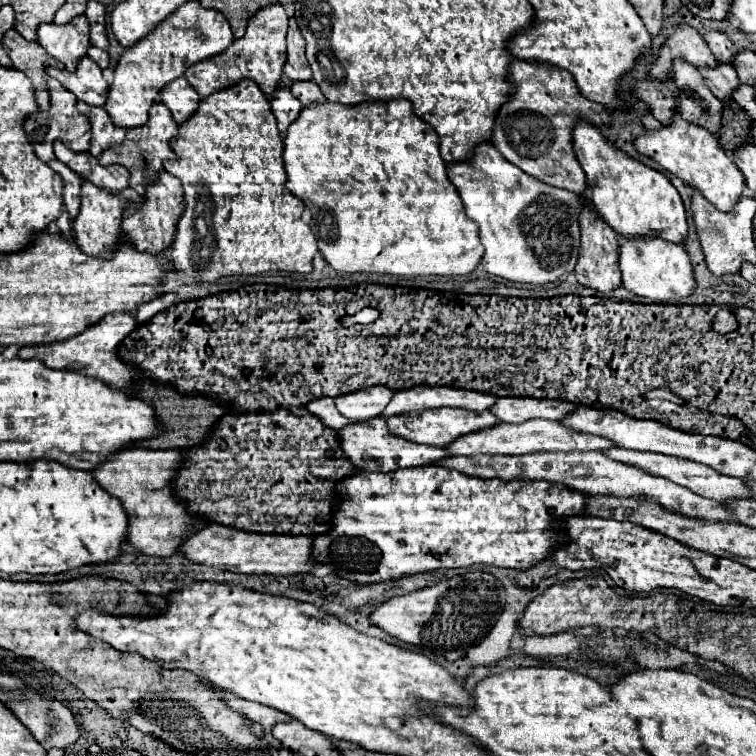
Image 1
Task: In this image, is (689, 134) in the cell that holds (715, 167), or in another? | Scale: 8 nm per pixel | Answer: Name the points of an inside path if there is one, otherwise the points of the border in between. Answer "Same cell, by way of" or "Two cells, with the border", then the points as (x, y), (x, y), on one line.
Same cell, by way of (697, 144)

